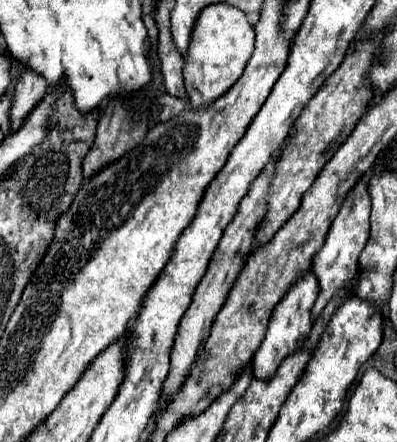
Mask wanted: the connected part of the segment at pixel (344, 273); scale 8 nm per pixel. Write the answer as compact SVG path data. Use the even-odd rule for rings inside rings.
M358 183L346 197L340 213L336 215L336 219L330 225L330 231L326 235L324 247L314 255L312 259L312 273L318 279L320 285L320 293L318 299L312 307L312 317L318 319L322 309L330 303L330 299L340 293L342 289L350 287L352 281L356 281L358 275L358 257L368 241L370 235L370 193L366 183Z

